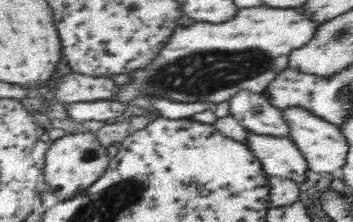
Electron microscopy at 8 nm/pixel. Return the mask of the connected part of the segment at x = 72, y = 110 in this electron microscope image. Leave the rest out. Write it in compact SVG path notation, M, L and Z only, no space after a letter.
M95 100L92 102L73 102L65 104L64 114L72 122L114 119L124 112L125 105L115 100Z

